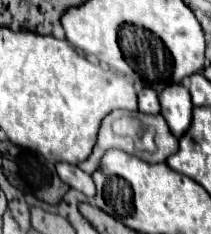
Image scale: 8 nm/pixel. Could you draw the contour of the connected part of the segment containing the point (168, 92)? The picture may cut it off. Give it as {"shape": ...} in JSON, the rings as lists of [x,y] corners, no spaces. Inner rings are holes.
{"shape":[[[180,83],[168,85],[158,97],[160,97],[160,107],[162,107],[160,113],[164,115],[170,131],[176,137],[182,137],[190,125],[192,107],[194,107],[188,89]]]}

